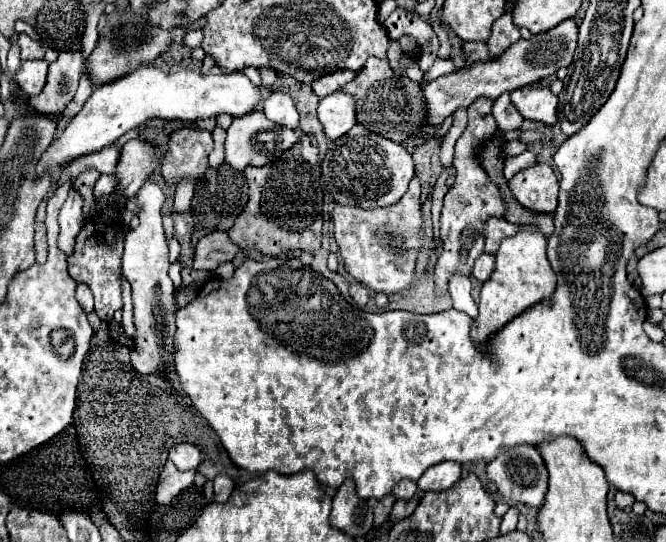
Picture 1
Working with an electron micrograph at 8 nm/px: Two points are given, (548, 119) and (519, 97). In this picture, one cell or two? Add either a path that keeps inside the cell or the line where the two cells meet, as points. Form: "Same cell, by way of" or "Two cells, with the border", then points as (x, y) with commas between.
Same cell, by way of (537, 113)

